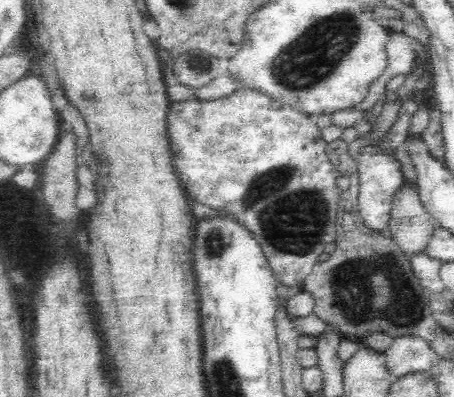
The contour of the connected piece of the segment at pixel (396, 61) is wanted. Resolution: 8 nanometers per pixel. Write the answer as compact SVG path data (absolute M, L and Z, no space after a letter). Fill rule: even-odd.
M403 31L399 33L388 32L386 48L389 67L385 69L385 74L371 85L371 92L363 101L348 107L351 111L365 111L372 107L377 96L387 90L389 81L395 75L399 75L399 73L407 75L414 67L416 53L411 49L410 40Z

